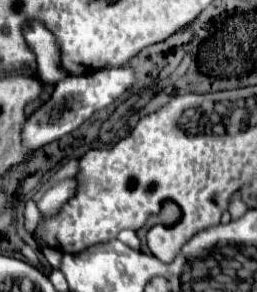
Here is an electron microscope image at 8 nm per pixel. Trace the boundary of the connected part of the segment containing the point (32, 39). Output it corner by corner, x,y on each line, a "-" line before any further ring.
39,22
25,28
25,40
37,54
37,78
49,84
65,78
65,70
59,64
59,50
53,34

